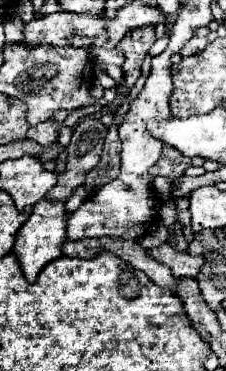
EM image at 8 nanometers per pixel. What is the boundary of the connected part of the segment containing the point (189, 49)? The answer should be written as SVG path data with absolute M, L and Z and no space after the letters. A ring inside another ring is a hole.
M193 37L181 49L180 55L182 57L194 55L197 52L203 51L208 44L209 44L209 41L207 40L206 37L203 37L203 38Z

